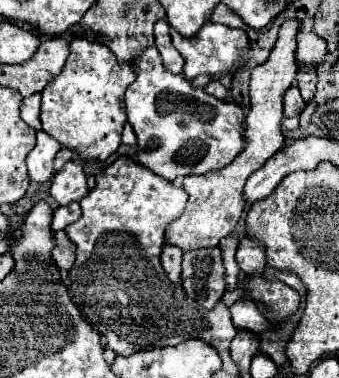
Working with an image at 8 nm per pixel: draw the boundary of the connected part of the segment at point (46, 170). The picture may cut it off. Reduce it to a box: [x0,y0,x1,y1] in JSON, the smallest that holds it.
[26,131,60,183]

